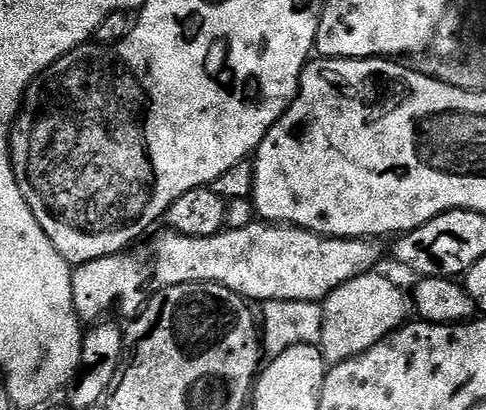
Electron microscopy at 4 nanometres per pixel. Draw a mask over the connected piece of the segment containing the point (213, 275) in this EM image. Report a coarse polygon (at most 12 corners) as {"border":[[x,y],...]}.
{"border":[[253,222],[163,231],[75,265],[81,321],[221,284],[323,302],[384,252],[372,238]]}

